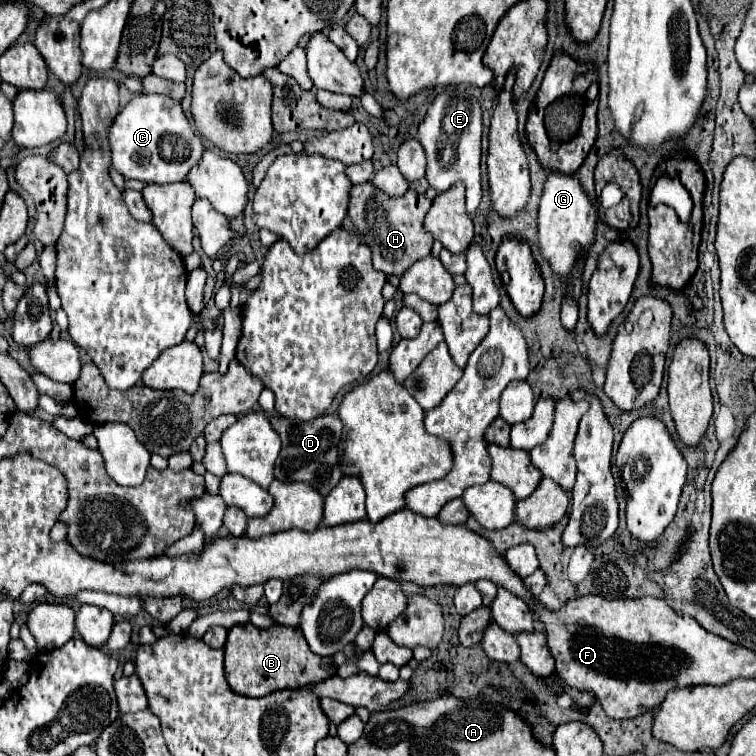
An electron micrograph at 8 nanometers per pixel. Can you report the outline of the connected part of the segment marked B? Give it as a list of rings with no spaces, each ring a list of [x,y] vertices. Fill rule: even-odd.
[[[275,623],[269,629],[257,629],[253,625],[235,625],[229,629],[227,643],[225,643],[225,671],[227,671],[227,681],[233,687],[233,691],[249,697],[263,697],[269,695],[277,689],[301,689],[309,687],[315,683],[321,683],[337,673],[333,665],[333,657],[321,657],[309,651],[305,637],[301,637],[301,631],[295,627],[285,627]]]

